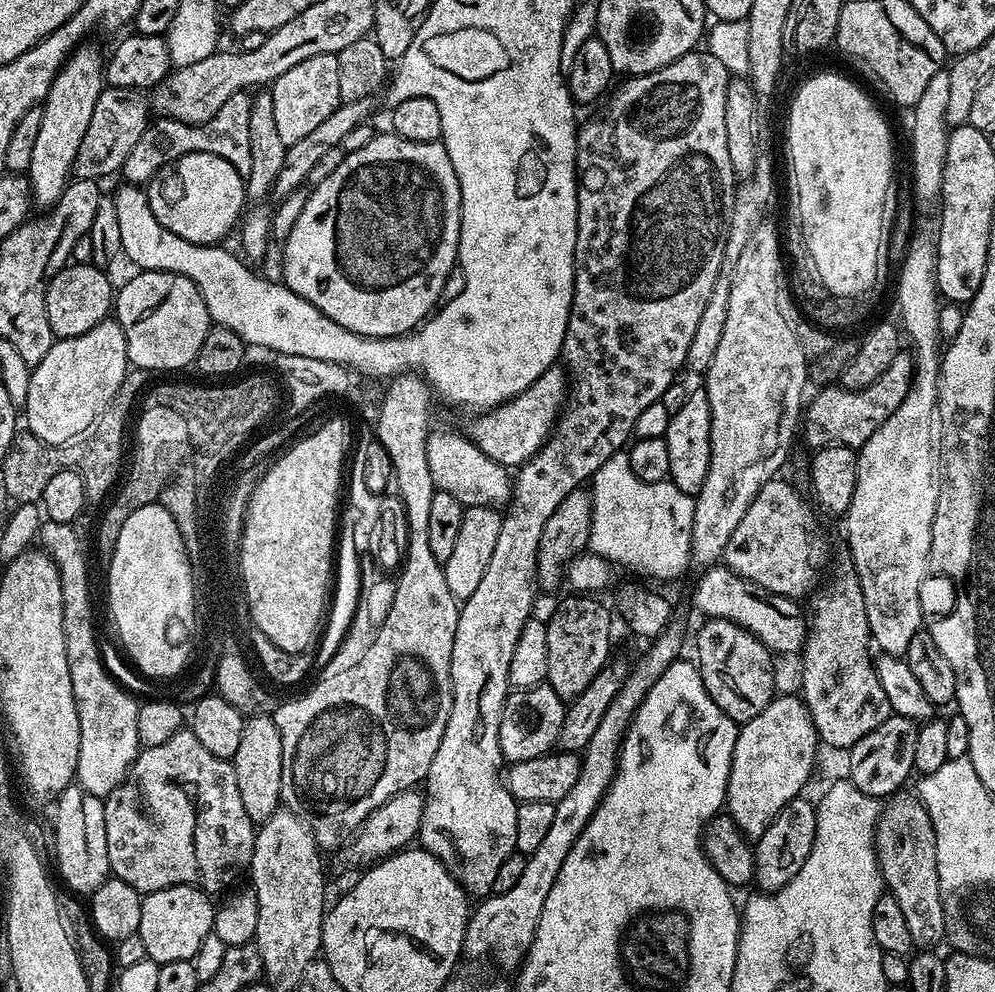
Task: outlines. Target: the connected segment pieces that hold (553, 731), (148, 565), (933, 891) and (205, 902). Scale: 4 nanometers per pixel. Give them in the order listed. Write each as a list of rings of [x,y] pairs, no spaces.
[[[547,682],[537,688],[522,688],[509,691],[502,706],[502,722],[498,722],[500,754],[505,761],[517,764],[530,758],[547,756],[557,747],[556,739],[562,730],[565,701]]]
[[[159,502],[147,504],[122,522],[106,580],[108,608],[129,658],[148,676],[177,676],[192,656],[198,595],[186,546],[170,510]]]
[[[897,795],[883,805],[880,821],[876,824],[876,861],[880,863],[885,889],[895,898],[906,917],[913,949],[932,950],[940,946],[936,944],[945,943],[949,918],[949,913],[944,912],[943,900],[946,900],[946,896],[940,891],[940,879],[936,873],[936,831],[928,811],[924,809],[923,800],[915,795],[904,795]]]
[[[179,884],[163,888],[157,892],[147,893],[142,899],[142,918],[140,919],[140,931],[138,935],[146,946],[146,954],[149,960],[162,965],[166,962],[178,962],[179,960],[192,960],[200,952],[204,939],[213,935],[216,908],[213,897],[202,889],[190,884]]]

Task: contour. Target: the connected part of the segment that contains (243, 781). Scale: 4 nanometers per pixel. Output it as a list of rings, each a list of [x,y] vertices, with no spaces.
[[[252,714],[245,719],[242,739],[230,763],[246,814],[253,825],[266,823],[281,807],[282,794],[282,734],[278,734],[278,726],[271,715]]]

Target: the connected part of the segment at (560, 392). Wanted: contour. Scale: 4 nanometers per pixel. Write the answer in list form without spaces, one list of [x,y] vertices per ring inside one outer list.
[[[563,367],[548,368],[525,392],[518,394],[513,400],[507,400],[506,403],[477,415],[480,417],[466,429],[466,435],[476,443],[478,450],[482,450],[482,454],[494,458],[494,462],[498,462],[503,468],[519,469],[552,435],[552,429],[556,427],[566,403],[569,388],[570,380]]]

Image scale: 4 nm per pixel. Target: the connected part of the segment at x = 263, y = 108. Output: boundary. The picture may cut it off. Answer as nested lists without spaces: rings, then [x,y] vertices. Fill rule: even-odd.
[[[260,90],[255,95],[257,96],[253,98],[252,105],[247,105],[246,108],[248,133],[250,134],[250,174],[246,178],[246,200],[251,207],[243,213],[238,224],[241,248],[239,251],[243,259],[248,262],[260,260],[268,252],[268,235],[272,232],[272,212],[266,205],[260,203],[272,196],[272,187],[278,174],[282,172],[282,162],[286,162],[288,153],[288,145],[282,142],[282,138],[278,138],[271,91]],[[252,204],[256,205],[252,208]]]

